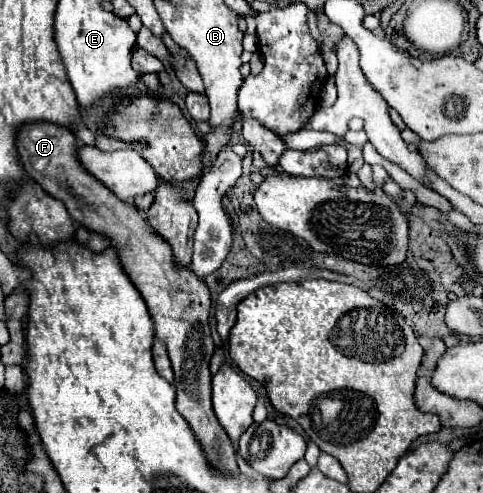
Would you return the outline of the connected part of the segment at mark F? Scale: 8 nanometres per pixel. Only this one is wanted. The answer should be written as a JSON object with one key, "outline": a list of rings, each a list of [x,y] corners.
{"outline":[[[31,123],[19,131],[17,143],[19,157],[27,175],[37,181],[43,191],[59,199],[67,207],[73,221],[111,241],[111,247],[115,247],[123,271],[129,275],[143,301],[147,303],[149,315],[155,325],[155,337],[167,345],[169,359],[175,371],[173,385],[177,389],[177,411],[195,431],[209,461],[221,471],[237,471],[233,443],[229,441],[225,429],[219,425],[211,407],[209,361],[215,345],[211,341],[209,329],[211,295],[207,285],[189,267],[179,267],[175,263],[171,245],[149,227],[147,219],[139,215],[135,205],[129,205],[115,197],[81,165],[77,155],[77,137],[73,135],[73,131],[51,123]]]}

